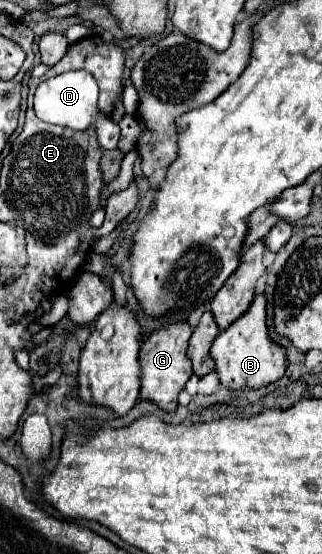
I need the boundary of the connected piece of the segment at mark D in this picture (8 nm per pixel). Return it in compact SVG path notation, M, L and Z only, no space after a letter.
M70 70L70 72L64 72L60 76L40 82L34 94L34 112L40 120L48 124L68 126L72 130L84 130L88 126L96 126L100 146L104 150L114 150L120 140L120 128L108 116L98 114L96 102L98 102L98 84L94 76L86 70Z

